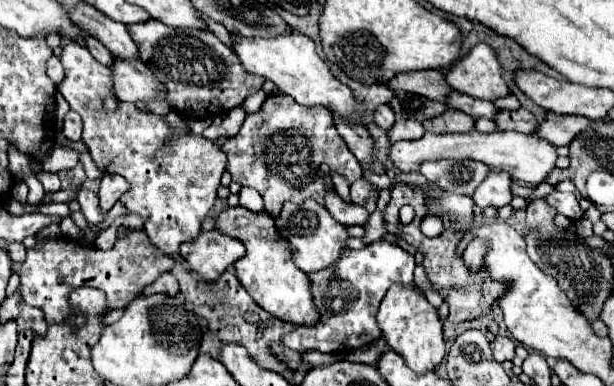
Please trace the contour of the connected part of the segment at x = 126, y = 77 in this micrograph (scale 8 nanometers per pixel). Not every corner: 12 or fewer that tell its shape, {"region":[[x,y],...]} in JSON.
{"region":[[140,59],[112,65],[114,93],[144,101],[156,115],[172,111],[160,81]]}

